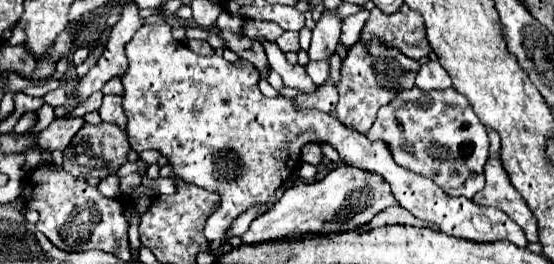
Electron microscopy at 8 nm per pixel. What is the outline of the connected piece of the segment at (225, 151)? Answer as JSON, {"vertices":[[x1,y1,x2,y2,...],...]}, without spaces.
{"vertices":[[156,22,152,26,142,26,136,30,134,38,126,44,128,70,122,76,122,106,128,116,128,136,134,150,156,148,160,150,172,164,174,174,182,180,202,186,206,190,222,192,224,200,224,220,218,224,218,236,224,236,232,222,252,206,268,202,274,192,294,174,300,164,300,148,308,142,332,144,338,150,338,156,344,164,354,168,362,168,368,172,380,174,392,188,396,202,412,212,418,220,424,220,428,226,434,224,440,232,450,236,474,240,474,242,494,242,494,240,510,240,512,244,526,248,528,240,506,214,498,208,488,208,468,200,464,196,448,196,434,184,430,178,418,176,402,166,398,166,392,158,388,144,382,140,368,140,366,134,358,134,352,128,340,124,340,120,332,114,320,110,298,110,290,98,266,98,258,88,258,70,252,62,240,58,238,62,226,62,222,56,198,56,184,42,178,42,170,34,170,26,164,22]]}

